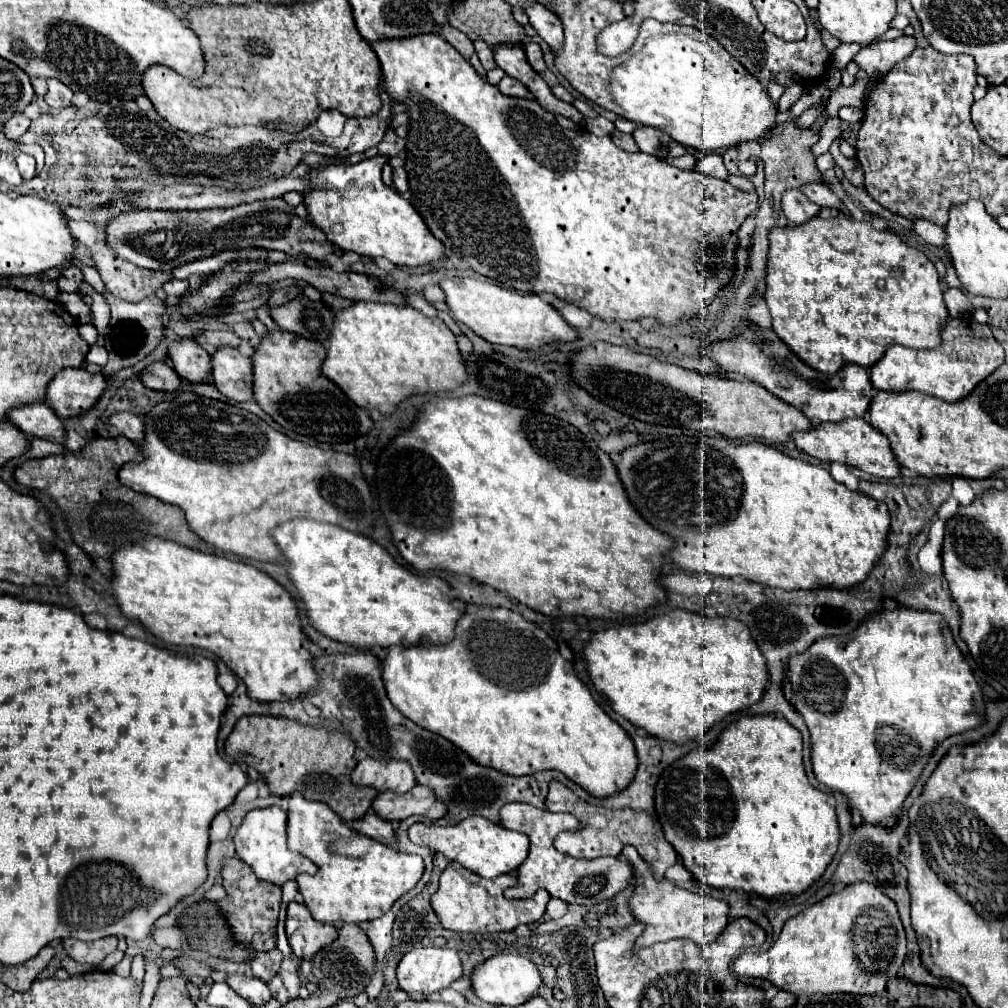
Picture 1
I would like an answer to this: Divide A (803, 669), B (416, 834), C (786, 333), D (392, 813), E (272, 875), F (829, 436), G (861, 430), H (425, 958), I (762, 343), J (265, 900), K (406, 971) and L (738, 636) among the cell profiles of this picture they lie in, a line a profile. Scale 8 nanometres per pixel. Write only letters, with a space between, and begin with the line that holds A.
A
B
C
D
E
F G
H K
I
J
L

